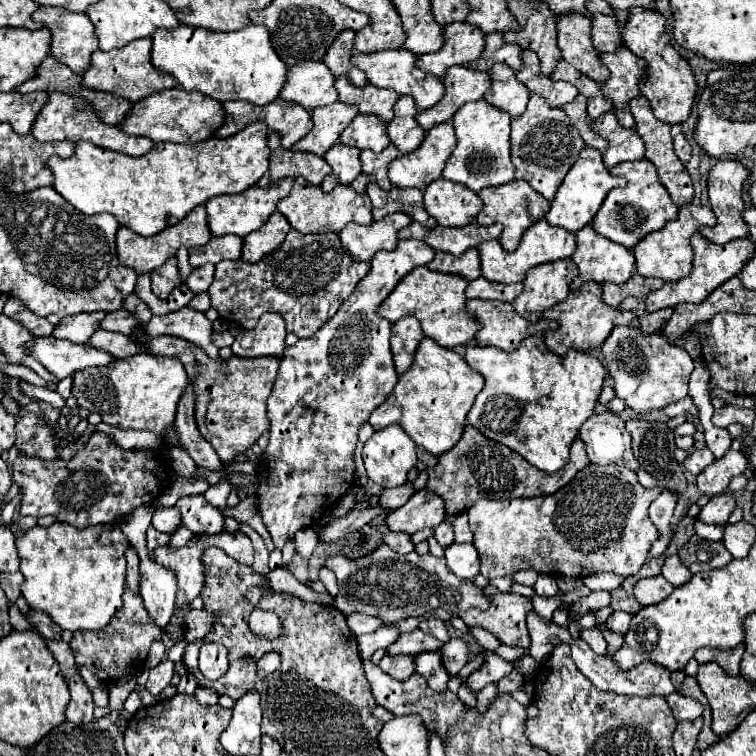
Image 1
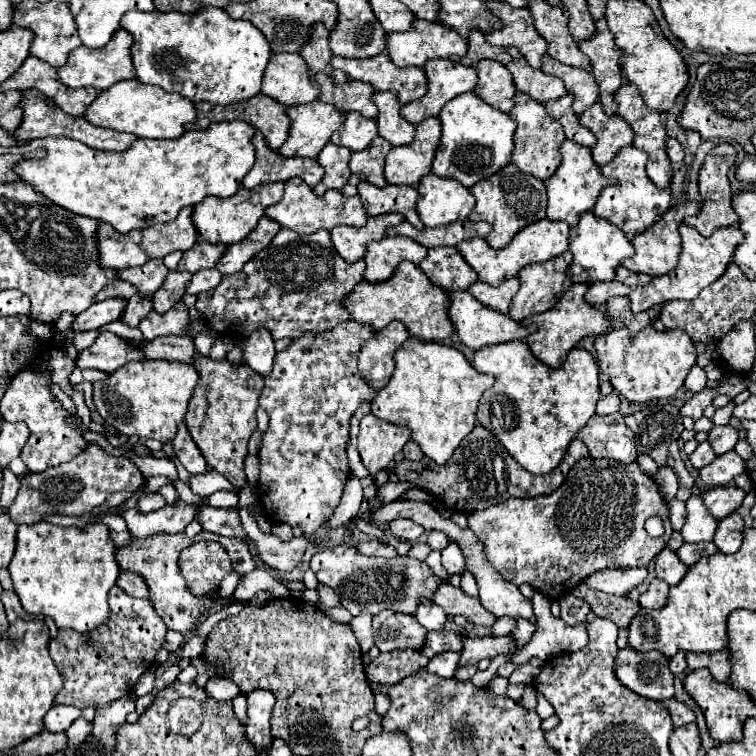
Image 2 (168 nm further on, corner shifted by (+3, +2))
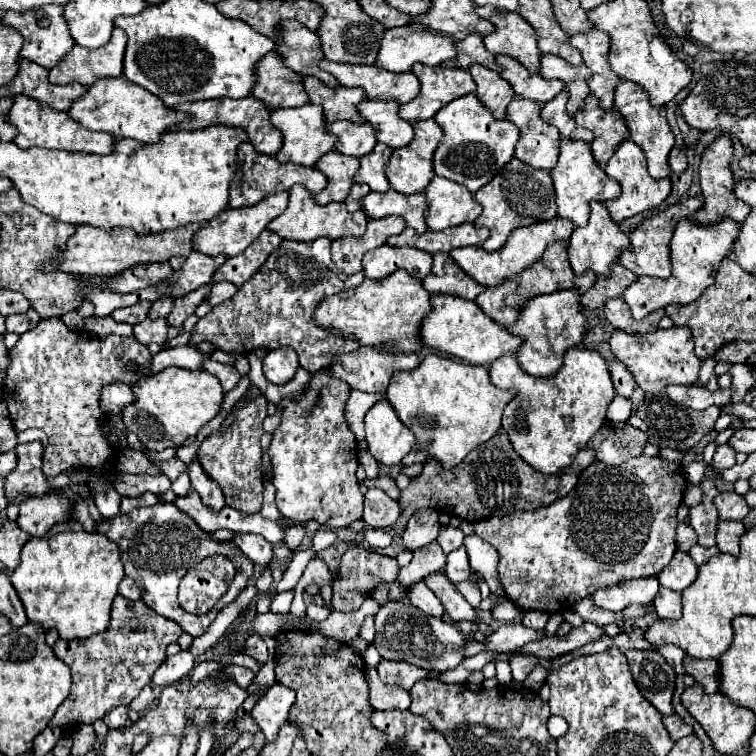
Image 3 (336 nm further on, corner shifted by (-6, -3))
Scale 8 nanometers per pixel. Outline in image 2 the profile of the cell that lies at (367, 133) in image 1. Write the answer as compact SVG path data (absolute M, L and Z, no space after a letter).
M347 112L345 124L331 136L331 142L355 152L355 150L365 150L375 136L377 136L375 120L369 120L359 112Z

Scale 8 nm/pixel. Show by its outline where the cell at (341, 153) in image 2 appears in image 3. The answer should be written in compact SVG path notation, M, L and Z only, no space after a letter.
M330 151L322 155L316 163L316 169L322 171L328 179L324 191L314 195L318 205L328 205L332 201L344 201L354 183L354 173L358 171L358 159Z

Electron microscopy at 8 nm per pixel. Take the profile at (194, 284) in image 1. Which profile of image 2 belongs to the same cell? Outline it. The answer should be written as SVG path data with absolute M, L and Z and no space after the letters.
M207 268L207 270L199 270L197 274L193 274L193 278L189 280L185 292L187 294L199 294L199 292L205 292L205 290L211 290L215 288L215 284L219 284L221 280L221 272L217 268Z

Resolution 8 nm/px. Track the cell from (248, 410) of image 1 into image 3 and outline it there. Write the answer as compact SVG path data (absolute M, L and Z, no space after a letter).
M258 397L254 401L248 403L238 403L234 413L222 423L222 427L206 437L200 445L198 451L198 461L202 465L202 469L206 471L206 475L210 479L214 479L224 497L226 497L226 505L232 509L238 509L244 515L252 515L252 513L260 513L262 507L262 447L260 447L260 437L264 433L262 429L262 421L266 417L266 399Z

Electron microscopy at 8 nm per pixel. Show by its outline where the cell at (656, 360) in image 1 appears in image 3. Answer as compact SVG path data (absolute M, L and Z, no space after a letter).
M686 327L656 329L652 333L624 333L614 329L610 349L634 373L638 387L646 393L662 393L668 385L692 385L698 381L700 359L694 353L692 333Z

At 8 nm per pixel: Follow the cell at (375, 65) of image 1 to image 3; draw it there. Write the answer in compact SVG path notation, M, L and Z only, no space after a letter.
M322 59L318 67L328 71L342 87L364 89L366 99L388 99L402 105L412 101L420 89L416 75L410 71L392 73L376 65L340 65L326 59Z

